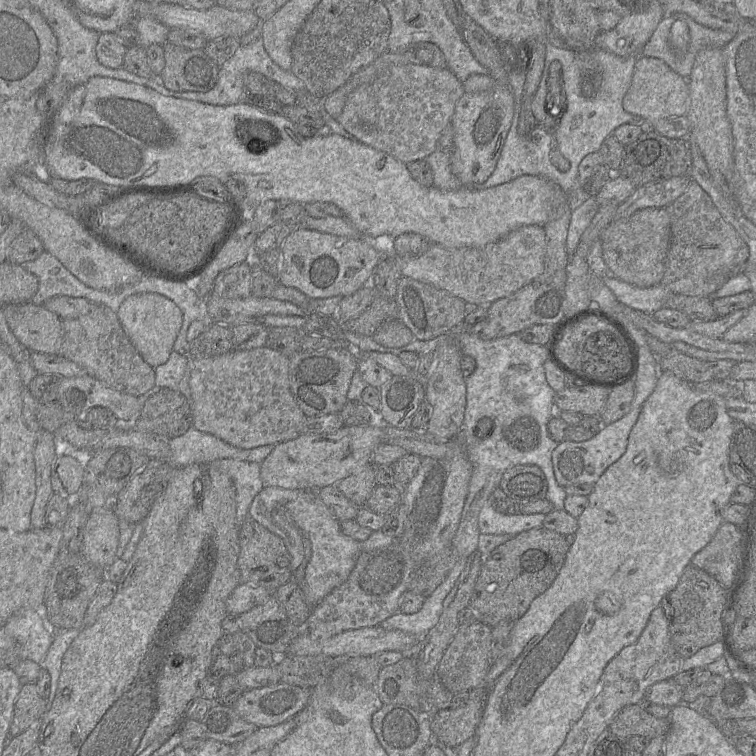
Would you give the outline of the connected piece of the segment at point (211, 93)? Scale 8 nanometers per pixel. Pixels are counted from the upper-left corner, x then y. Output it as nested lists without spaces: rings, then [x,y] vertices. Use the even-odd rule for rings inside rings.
[[[260,26],[240,38],[241,43],[234,55],[219,68],[218,79],[215,86],[205,93],[200,92],[173,92],[166,89],[168,95],[179,100],[196,101],[210,105],[228,106],[242,103],[250,97],[244,86],[244,76],[249,72],[257,72],[264,75],[271,82],[280,84],[295,93],[305,90],[304,83],[299,80],[292,71],[280,68],[267,54],[260,38]]]

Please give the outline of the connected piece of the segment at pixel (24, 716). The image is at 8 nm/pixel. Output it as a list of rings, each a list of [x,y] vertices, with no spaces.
[[[34,683],[23,684],[15,700],[9,736],[13,738],[28,729],[32,723],[40,720],[47,707],[47,700],[38,693]]]

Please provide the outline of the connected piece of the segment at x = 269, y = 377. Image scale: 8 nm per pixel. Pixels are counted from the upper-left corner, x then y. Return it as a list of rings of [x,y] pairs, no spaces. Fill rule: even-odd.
[[[267,346],[190,359],[193,427],[240,449],[276,446],[295,439],[307,417],[291,392],[289,363],[289,357]]]

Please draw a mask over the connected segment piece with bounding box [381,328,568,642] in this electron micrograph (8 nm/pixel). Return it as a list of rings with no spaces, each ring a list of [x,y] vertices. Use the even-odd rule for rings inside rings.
[[[460,328],[452,333],[457,338],[463,354],[473,357],[476,361],[474,372],[466,377],[467,405],[460,431],[460,440],[473,466],[473,472],[461,521],[452,541],[458,560],[441,585],[425,598],[418,612],[405,614],[398,611],[381,623],[388,630],[401,630],[414,635],[422,642],[438,623],[443,610],[443,601],[464,571],[468,558],[478,550],[480,540],[478,518],[482,507],[491,501],[498,512],[512,515],[519,514],[519,507],[524,505],[507,497],[500,488],[505,471],[517,465],[540,467],[548,482],[547,499],[553,504],[554,509],[565,509],[564,503],[568,495],[565,488],[557,481],[552,463],[552,452],[558,442],[551,438],[548,422],[556,414],[554,398],[557,393],[546,379],[544,369],[548,359],[546,347],[528,343],[518,333],[491,340],[485,340],[479,334],[469,334]],[[523,417],[535,420],[540,429],[539,444],[528,451],[515,448],[503,436],[504,428]]]

